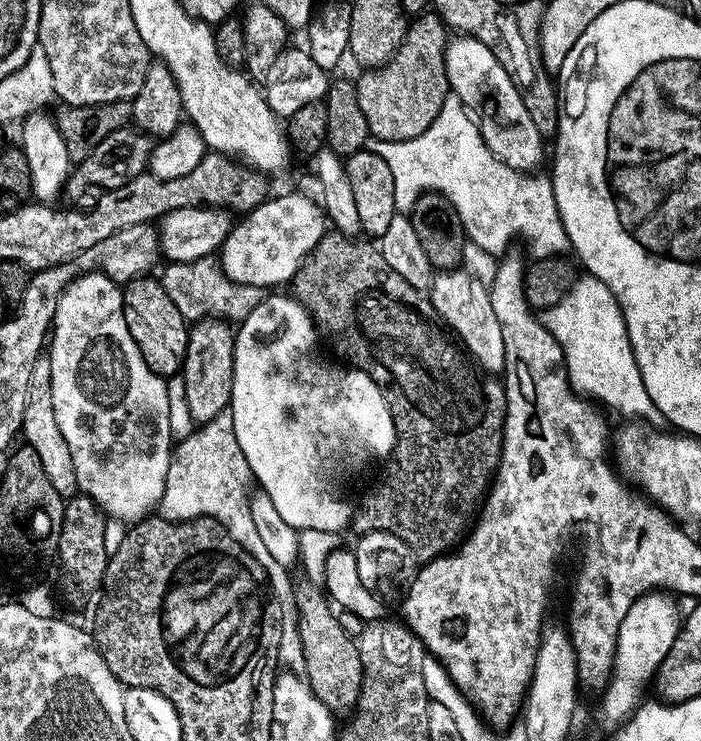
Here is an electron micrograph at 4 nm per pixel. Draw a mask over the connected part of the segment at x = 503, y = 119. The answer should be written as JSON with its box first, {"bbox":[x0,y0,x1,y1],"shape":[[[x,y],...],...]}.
{"bbox":[444,34,546,173],"shape":[[[463,34],[449,39],[444,61],[451,95],[457,96],[474,117],[482,142],[486,142],[488,149],[515,172],[535,173],[535,168],[544,158],[546,142],[538,126],[534,126],[534,118],[530,118],[530,110],[526,110],[502,62],[498,62],[498,58],[482,42]]]}

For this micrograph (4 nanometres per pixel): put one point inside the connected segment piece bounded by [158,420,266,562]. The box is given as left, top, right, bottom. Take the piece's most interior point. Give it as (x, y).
(208, 475)

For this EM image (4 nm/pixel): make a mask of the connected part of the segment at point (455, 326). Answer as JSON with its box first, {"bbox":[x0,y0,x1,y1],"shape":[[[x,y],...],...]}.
{"bbox":[430,270,503,373],"shape":[[[440,270],[432,277],[430,299],[434,310],[439,314],[445,325],[458,337],[459,343],[466,349],[469,357],[485,373],[503,373],[502,326],[498,326],[494,306],[490,306],[486,285],[478,282],[470,273],[463,270]]]}

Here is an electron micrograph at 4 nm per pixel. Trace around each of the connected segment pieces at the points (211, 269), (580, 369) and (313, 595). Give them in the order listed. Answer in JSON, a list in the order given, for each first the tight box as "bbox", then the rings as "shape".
[{"bbox":[162,256,262,324],"shape":[[[203,256],[185,264],[172,262],[167,266],[169,268],[162,275],[164,289],[170,296],[170,302],[178,306],[179,312],[189,322],[213,316],[239,324],[262,299],[261,289],[249,284],[235,284],[212,256]]]},{"bbox":[542,275,661,426],"shape":[[[577,275],[572,289],[554,306],[543,309],[542,319],[546,330],[554,334],[562,348],[573,392],[599,402],[605,409],[613,408],[628,416],[624,418],[653,426],[661,423],[658,406],[654,406],[654,402],[650,402],[650,394],[646,394],[646,382],[642,382],[642,370],[638,370],[638,362],[630,346],[624,315],[606,282],[596,276]]]},{"bbox":[295,578,362,714],"shape":[[[307,578],[295,585],[297,630],[301,636],[305,664],[302,672],[312,687],[312,692],[334,714],[351,713],[362,690],[362,658],[356,640],[339,626],[333,605],[326,599],[321,585],[312,584]]]}]

